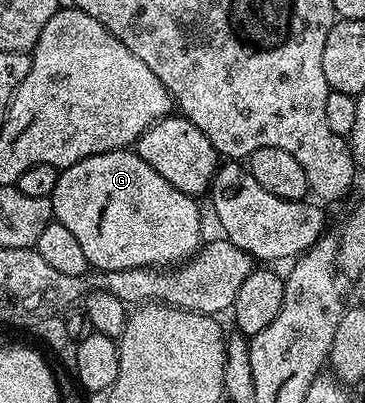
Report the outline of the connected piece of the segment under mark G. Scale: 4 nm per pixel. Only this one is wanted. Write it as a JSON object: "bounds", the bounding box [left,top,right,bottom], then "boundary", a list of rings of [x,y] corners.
{"bounds":[50,149,205,272],"boundary":[[[131,149],[97,153],[93,157],[85,157],[73,165],[62,168],[59,173],[59,180],[57,181],[57,189],[53,189],[50,200],[54,222],[65,225],[65,229],[69,229],[69,233],[73,233],[73,238],[80,243],[82,251],[85,252],[85,261],[96,272],[137,269],[138,267],[167,269],[194,255],[205,239],[205,236],[203,236],[203,215],[199,212],[198,205],[195,204],[198,203],[196,196],[181,193],[181,189],[169,185],[169,181],[165,181],[165,177],[161,177],[161,173],[157,173],[157,169],[153,169],[153,165],[145,165],[143,158]]]}

